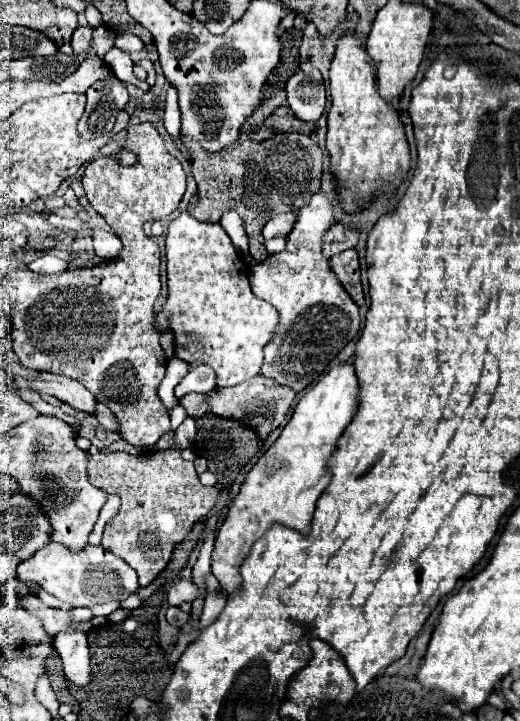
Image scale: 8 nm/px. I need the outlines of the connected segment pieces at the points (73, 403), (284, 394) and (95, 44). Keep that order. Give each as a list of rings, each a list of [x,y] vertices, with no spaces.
[[[40,371],[40,373],[36,373],[34,379],[26,377],[26,381],[28,381],[28,389],[32,389],[36,393],[52,395],[52,397],[68,403],[76,411],[92,413],[96,407],[94,395],[76,379],[70,379],[64,375],[54,375],[48,371]]]
[[[256,375],[248,381],[242,381],[236,387],[216,387],[210,393],[188,393],[180,399],[180,405],[186,409],[190,417],[202,417],[204,413],[214,413],[218,417],[238,421],[248,429],[256,431],[256,435],[264,441],[274,429],[282,427],[282,423],[292,411],[294,399],[296,399],[296,393],[290,387],[278,385],[272,379]]]
[[[104,25],[96,27],[92,33],[92,53],[96,57],[104,59],[104,55],[114,47],[114,37],[116,37],[116,33],[110,31],[108,27],[104,27]]]

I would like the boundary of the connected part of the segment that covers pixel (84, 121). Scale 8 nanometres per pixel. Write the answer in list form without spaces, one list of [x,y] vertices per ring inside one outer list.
[[[108,75],[104,81],[96,81],[88,91],[86,111],[78,123],[78,133],[82,137],[100,137],[110,133],[114,123],[112,117],[128,103],[128,89],[116,75]]]

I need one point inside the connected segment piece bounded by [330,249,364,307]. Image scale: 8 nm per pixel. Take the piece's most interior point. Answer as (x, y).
(345, 265)

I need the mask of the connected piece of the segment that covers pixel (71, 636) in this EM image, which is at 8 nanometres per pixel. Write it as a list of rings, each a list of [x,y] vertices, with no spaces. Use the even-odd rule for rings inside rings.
[[[58,633],[54,639],[54,647],[60,653],[66,681],[70,681],[76,687],[88,685],[92,677],[92,665],[90,665],[86,635],[84,633]]]

